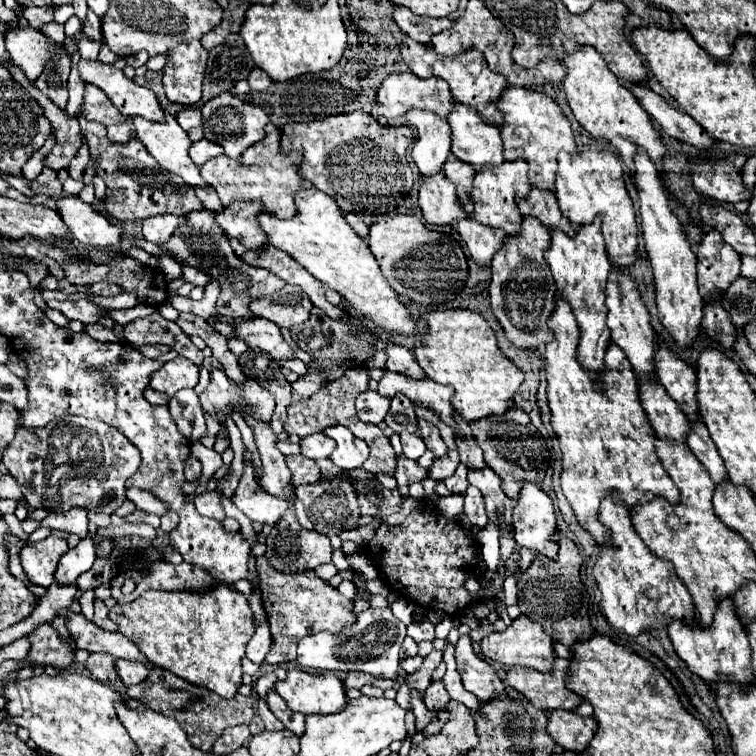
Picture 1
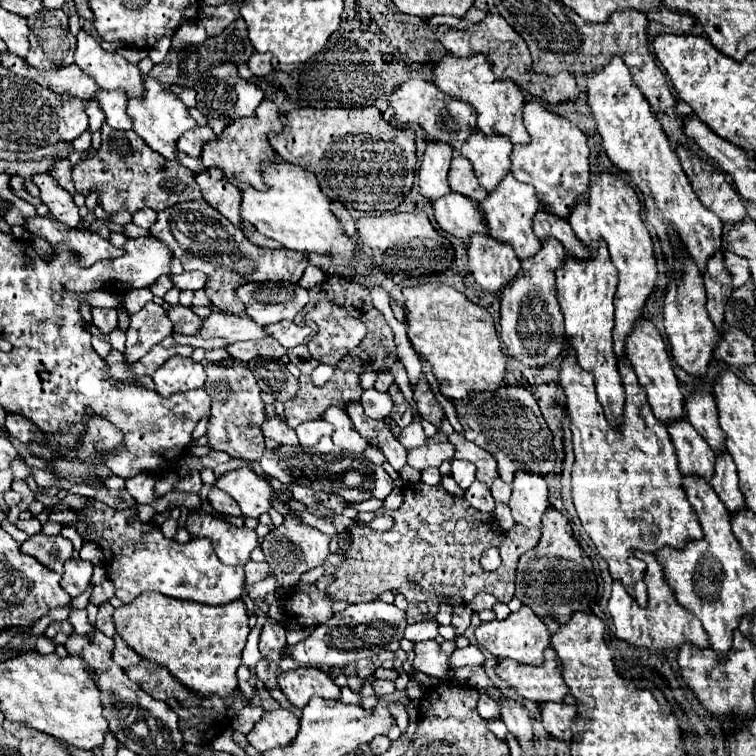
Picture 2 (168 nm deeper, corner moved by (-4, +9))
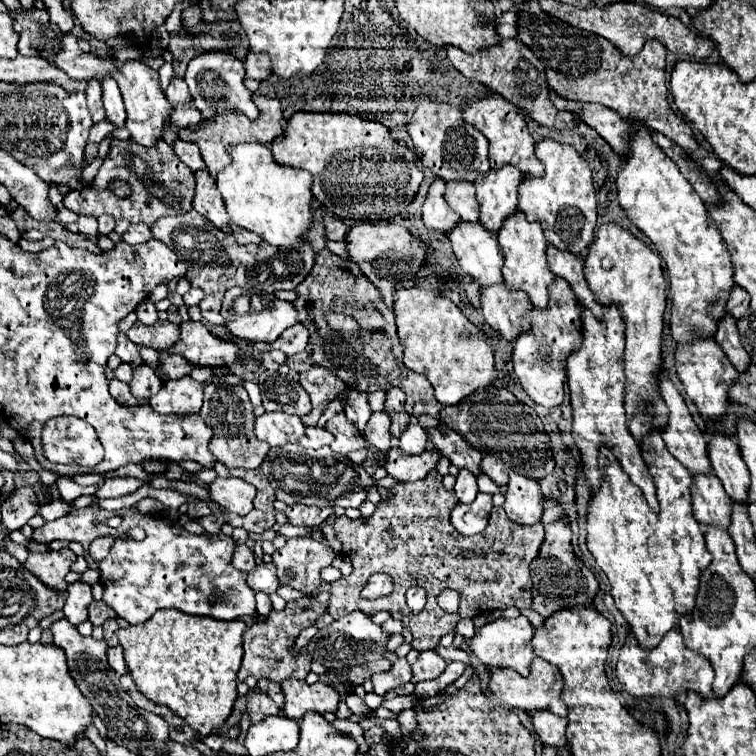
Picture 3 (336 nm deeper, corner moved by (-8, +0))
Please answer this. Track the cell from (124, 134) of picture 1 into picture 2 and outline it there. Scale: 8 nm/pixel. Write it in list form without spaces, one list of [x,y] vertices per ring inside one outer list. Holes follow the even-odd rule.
[[[120,88],[116,92],[108,92],[108,90],[100,90],[100,96],[96,96],[100,102],[102,112],[106,114],[106,124],[110,124],[116,130],[130,130],[132,128],[132,120],[126,114],[126,92],[120,92]]]

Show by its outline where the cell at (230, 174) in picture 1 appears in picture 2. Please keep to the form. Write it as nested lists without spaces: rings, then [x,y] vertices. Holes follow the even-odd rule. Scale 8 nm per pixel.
[[[262,100],[258,114],[250,116],[250,118],[240,118],[234,120],[232,124],[228,124],[228,128],[224,128],[224,132],[220,136],[216,136],[214,140],[210,140],[208,144],[204,144],[202,152],[204,152],[204,166],[216,166],[224,172],[224,176],[236,178],[240,182],[250,184],[256,190],[264,190],[264,182],[262,182],[262,172],[260,172],[260,162],[274,162],[274,150],[268,144],[268,132],[280,132],[282,130],[282,122],[278,118],[278,108],[274,102],[270,100]]]

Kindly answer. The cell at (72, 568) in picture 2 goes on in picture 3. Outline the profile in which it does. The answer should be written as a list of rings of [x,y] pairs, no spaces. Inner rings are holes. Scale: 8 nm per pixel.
[[[74,581],[68,585],[68,597],[64,603],[64,615],[72,625],[78,625],[88,619],[88,605],[92,603],[90,585],[82,581]]]

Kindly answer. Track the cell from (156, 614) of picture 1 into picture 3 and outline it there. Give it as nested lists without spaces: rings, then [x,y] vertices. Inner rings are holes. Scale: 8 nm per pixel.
[[[160,609],[148,621],[118,629],[124,657],[136,687],[154,703],[166,705],[186,719],[202,737],[216,731],[232,713],[238,697],[238,669],[242,661],[244,621],[218,621],[186,615],[176,609]]]

